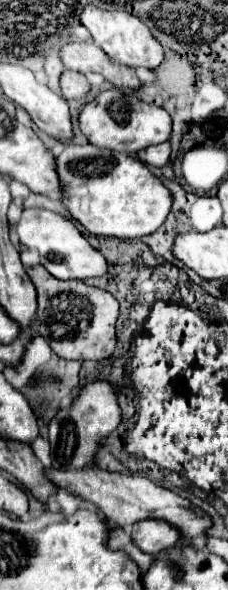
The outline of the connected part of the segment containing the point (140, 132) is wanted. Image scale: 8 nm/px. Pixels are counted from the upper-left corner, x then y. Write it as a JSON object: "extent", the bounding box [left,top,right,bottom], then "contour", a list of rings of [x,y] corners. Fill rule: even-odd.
{"extent":[77,87,171,167],"contour":[[[115,87],[101,91],[91,103],[87,103],[81,109],[77,121],[79,121],[81,133],[87,137],[87,141],[97,147],[125,151],[129,155],[135,155],[137,151],[141,151],[141,153],[137,153],[137,159],[141,163],[147,163],[153,167],[163,167],[169,161],[169,155],[171,155],[171,145],[167,143],[167,139],[171,135],[169,113],[153,103],[145,103],[145,101],[137,99],[137,95],[133,91],[121,91]]]}

